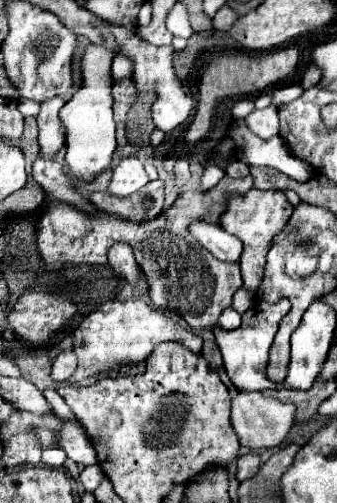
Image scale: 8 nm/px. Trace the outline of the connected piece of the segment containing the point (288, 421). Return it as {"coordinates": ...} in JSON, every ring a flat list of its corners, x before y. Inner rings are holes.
{"coordinates":[[260,391,238,393,232,399,232,425,240,439,240,445,248,449,280,445,288,435,290,427,294,425,294,413,296,413,296,407,290,401,278,401]]}

